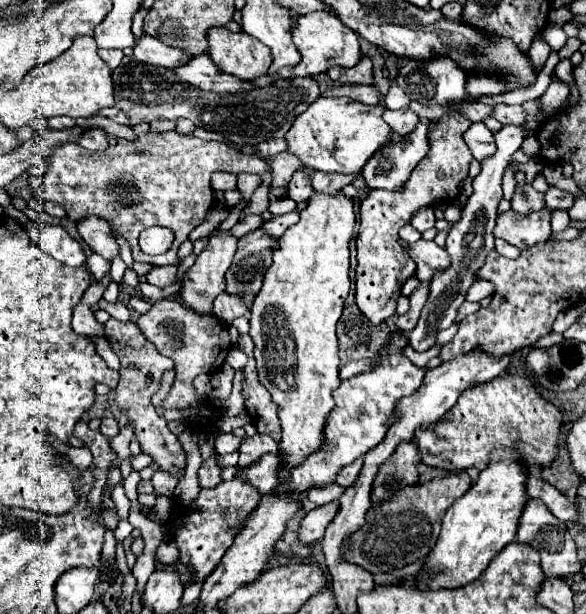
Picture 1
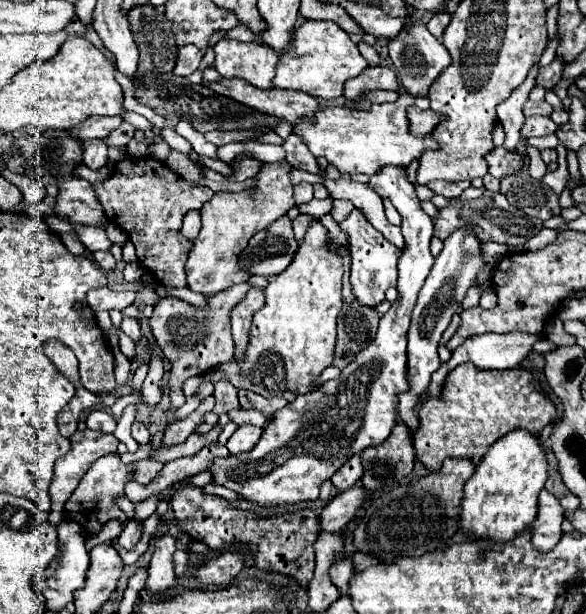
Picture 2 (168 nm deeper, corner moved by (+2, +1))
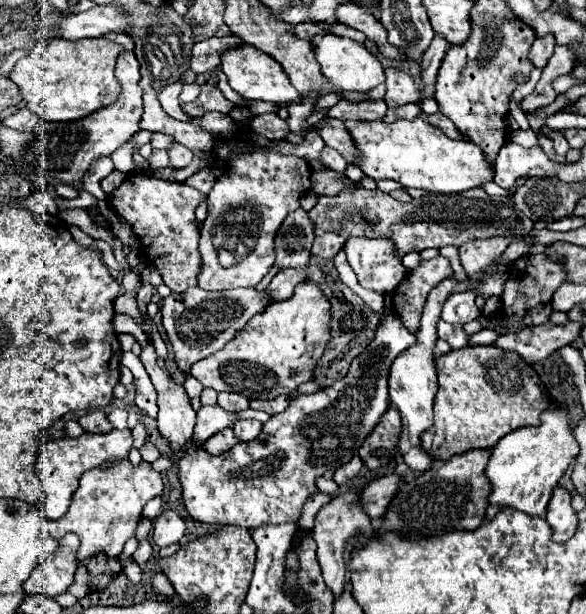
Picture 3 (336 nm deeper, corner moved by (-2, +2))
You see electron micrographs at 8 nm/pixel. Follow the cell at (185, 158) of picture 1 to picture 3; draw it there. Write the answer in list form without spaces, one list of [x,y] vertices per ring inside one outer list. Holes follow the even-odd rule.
[[[143,172],[127,174],[123,184],[107,194],[115,212],[131,224],[135,236],[139,238],[145,262],[161,272],[163,282],[171,288],[171,292],[185,292],[187,288],[197,286],[201,256],[197,250],[199,226],[195,220],[195,208],[205,198],[207,194],[187,184],[169,182]]]

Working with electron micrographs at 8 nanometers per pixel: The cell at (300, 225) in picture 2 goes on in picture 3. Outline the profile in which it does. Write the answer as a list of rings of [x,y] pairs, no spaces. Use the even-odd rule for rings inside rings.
[[[359,188],[357,192],[341,192],[331,198],[321,196],[309,210],[309,218],[315,228],[311,254],[327,260],[333,260],[339,248],[343,248],[351,236],[391,238],[399,248],[399,256],[405,256],[413,250],[421,252],[425,248],[443,248],[447,244],[461,246],[467,240],[487,240],[493,236],[517,238],[527,234],[535,224],[515,210],[511,198],[503,196],[499,202],[495,202],[479,188],[465,190],[461,194],[429,194],[409,204],[397,202],[381,190]]]

